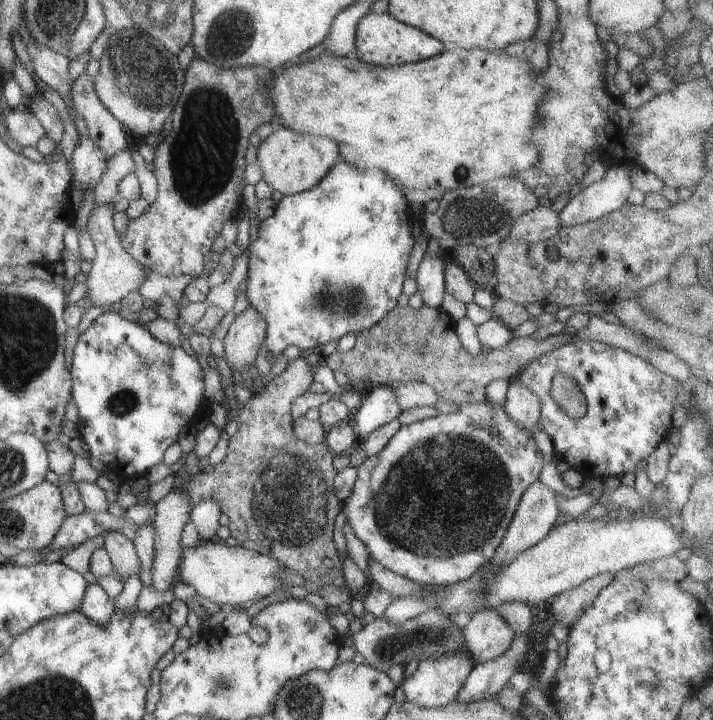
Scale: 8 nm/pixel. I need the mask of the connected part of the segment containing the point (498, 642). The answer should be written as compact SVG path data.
M492 608L480 610L471 615L469 623L463 629L466 652L471 655L476 664L498 658L512 646L512 642L516 638L514 630L508 626L502 615Z

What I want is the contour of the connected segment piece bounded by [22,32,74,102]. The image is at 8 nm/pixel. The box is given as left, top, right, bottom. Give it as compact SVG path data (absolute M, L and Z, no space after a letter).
M27 32L22 34L22 40L34 62L34 76L39 84L58 92L64 102L67 99L72 101L74 81L68 74L71 59L62 56L62 53L50 50L50 48L38 48L32 40L32 34Z

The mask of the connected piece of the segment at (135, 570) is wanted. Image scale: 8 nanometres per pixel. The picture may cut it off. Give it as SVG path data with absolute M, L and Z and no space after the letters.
M114 530L103 533L106 534L104 547L113 564L112 575L124 581L134 574L139 575L142 568L132 540L128 540L124 534Z

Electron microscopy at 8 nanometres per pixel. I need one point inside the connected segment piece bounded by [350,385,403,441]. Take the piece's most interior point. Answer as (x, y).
(380, 406)

